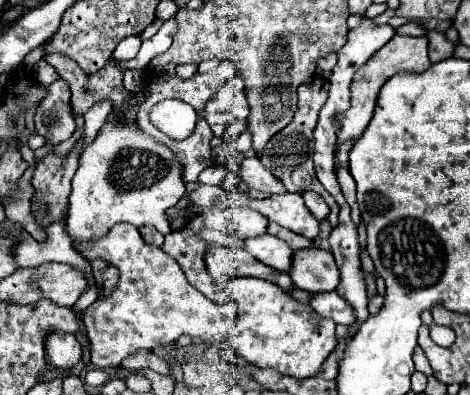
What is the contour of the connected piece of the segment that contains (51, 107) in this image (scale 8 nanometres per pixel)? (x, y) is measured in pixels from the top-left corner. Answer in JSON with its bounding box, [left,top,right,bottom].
[35,79,77,143]

